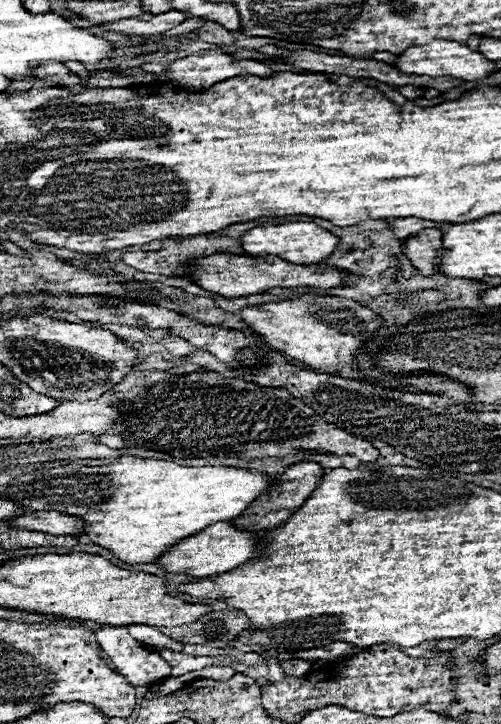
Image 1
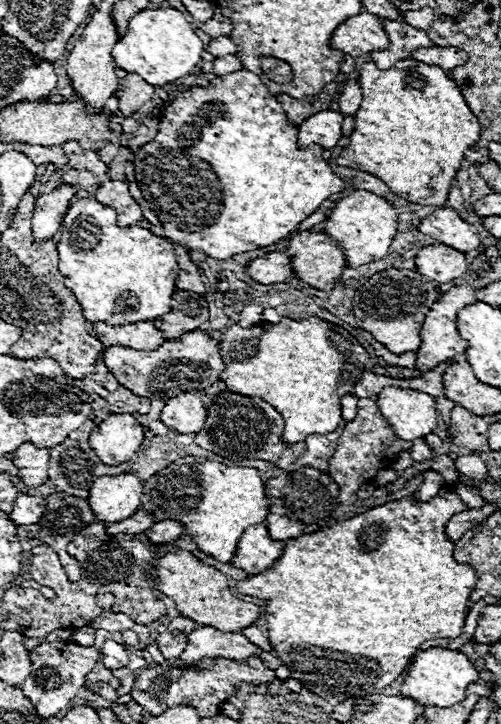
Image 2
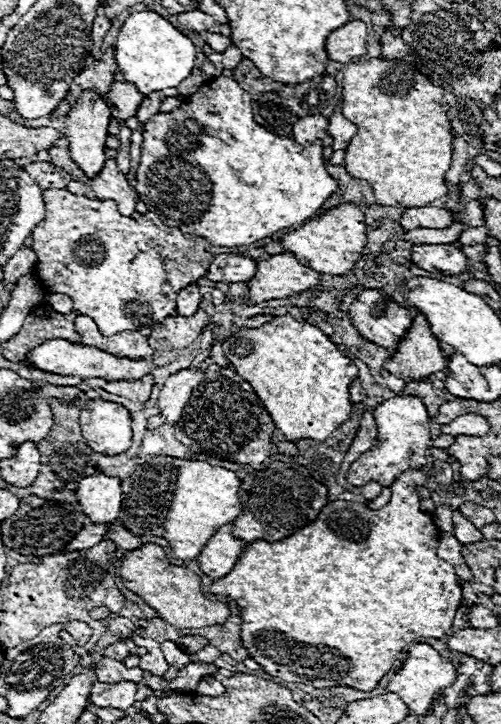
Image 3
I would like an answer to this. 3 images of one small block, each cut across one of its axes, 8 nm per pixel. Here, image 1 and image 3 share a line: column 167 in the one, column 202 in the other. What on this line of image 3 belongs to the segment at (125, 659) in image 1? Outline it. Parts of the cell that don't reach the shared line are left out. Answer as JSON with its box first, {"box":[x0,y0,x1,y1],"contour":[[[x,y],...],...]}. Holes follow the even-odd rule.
{"box":[148,662,216,692],"contour":[[[190,662],[186,664],[178,676],[170,682],[160,682],[160,678],[152,676],[148,680],[148,688],[152,690],[184,690],[184,692],[194,692],[198,682],[204,678],[204,676],[214,676],[216,674],[216,666],[214,664],[202,664],[202,662]]]}

